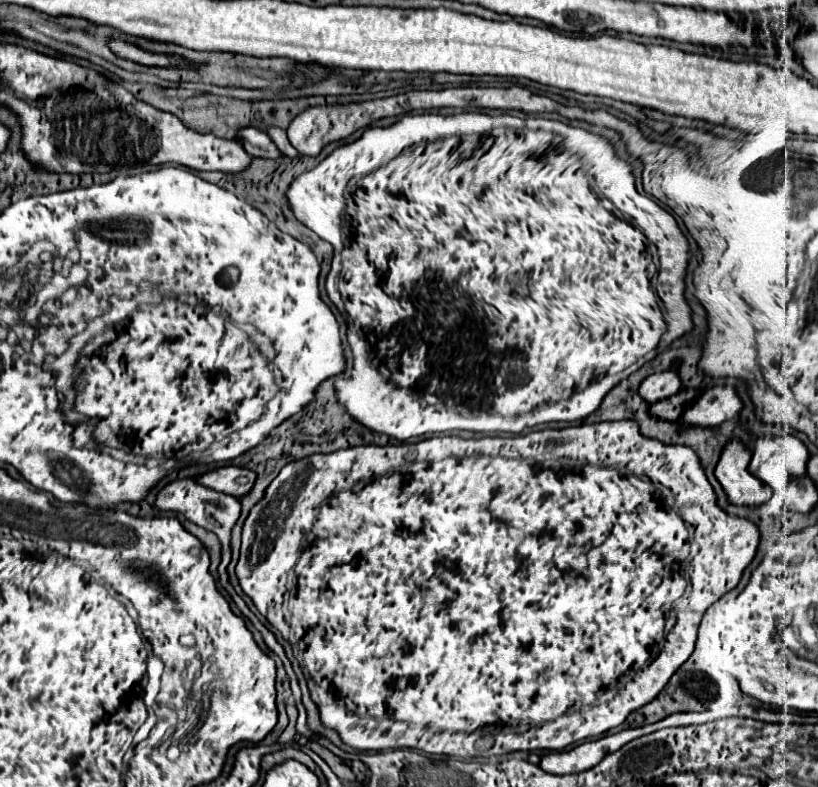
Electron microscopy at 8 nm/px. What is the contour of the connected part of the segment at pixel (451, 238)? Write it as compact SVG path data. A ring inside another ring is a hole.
M462 112L462 114L452 114L452 116L442 116L442 114L406 114L406 116L404 116L404 118L400 118L400 120L398 120L398 122L396 122L396 124L392 124L392 126L386 126L386 128L368 128L368 130L364 130L364 134L362 134L362 136L360 136L360 138L358 138L358 140L354 140L354 142L350 142L350 144L340 144L340 146L338 146L338 148L334 148L334 152L330 152L330 154L328 154L328 156L326 156L326 158L324 158L324 160L320 160L320 162L318 162L318 164L316 164L316 166L314 166L314 168L312 168L312 170L308 170L308 172L302 172L302 174L298 174L298 176L296 176L296 178L294 178L294 180L292 180L292 182L290 182L290 186L288 186L288 190L286 190L286 194L284 194L284 196L286 196L286 202L288 202L288 208L290 208L290 212L292 212L292 214L294 214L294 218L296 218L296 220L300 220L300 222L302 222L302 224L304 224L304 226L306 226L306 228L310 228L310 230L312 230L312 232L314 232L314 234L318 234L318 236L320 236L320 238L322 238L322 240L326 240L326 242L330 242L330 244L332 244L332 248L334 248L334 255L333 255L333 259L332 259L332 263L331 263L331 269L330 269L330 272L328 272L328 275L327 275L327 276L326 276L326 284L325 284L325 287L326 287L326 291L327 291L327 294L328 294L328 296L329 296L329 298L330 298L330 300L331 300L331 301L332 301L332 302L333 302L333 304L334 304L334 305L335 305L335 306L336 306L336 307L337 307L337 308L338 308L338 310L340 310L340 311L345 311L345 307L344 307L344 306L346 306L346 312L348 312L348 316L350 316L350 320L352 320L352 322L354 322L354 328L356 328L356 332L358 332L358 336L360 336L360 338L364 338L364 342L362 342L362 340L360 340L360 338L358 338L358 336L356 336L356 332L352 332L352 328L350 328L350 332L348 332L348 342L350 342L350 343L349 343L349 345L350 345L350 348L351 348L351 350L352 350L352 351L353 351L353 355L354 355L354 364L353 364L353 368L352 368L352 376L350 376L350 382L336 382L336 384L334 384L334 390L336 390L336 400L338 400L338 402L340 402L340 404L342 404L342 406L344 406L344 410L348 410L348 414L352 414L352 418L356 418L356 420L358 420L358 422L360 422L360 424L364 424L364 426L366 426L366 428L370 428L370 430L372 430L372 432L380 432L380 434L386 434L386 436L390 436L390 438L396 438L396 440L402 440L402 442L404 442L404 440L408 440L408 438L414 438L414 436L422 436L422 434L436 434L436 432L448 432L448 430L470 430L470 432L484 432L484 434L490 434L490 432L510 432L510 434L520 434L520 432L522 432L522 430L526 430L526 428L532 428L532 426L538 426L538 424L544 424L544 422L574 422L574 420L582 420L582 418L586 418L586 416L590 416L590 414L592 414L592 412L594 412L594 410L596 410L596 406L600 406L600 402L602 402L602 400L604 400L604 394L608 394L608 390L612 390L612 386L616 386L616 382L622 382L622 380L624 380L624 378L628 378L628 374L632 374L632 372L628 372L628 368L630 368L630 366L634 366L634 364L640 364L640 362L642 362L642 364L644 364L644 360L650 360L650 358L654 358L654 356L656 356L656 354L658 354L658 344L660 344L660 340L662 340L662 334L664 334L664 326L666 326L666 322L664 322L664 318L662 318L662 312L660 312L660 304L658 304L658 296L656 296L656 292L654 292L654 288L652 288L652 284L650 284L650 280L652 280L652 276L654 276L654 274L656 274L656 266L654 266L654 262L652 262L652 258L648 258L648 252L646 252L646 246L644 246L644 240L646 240L646 238L648 238L648 240L650 240L650 242L652 242L652 244L654 244L654 246L656 246L656 250L658 250L658 254L660 254L660 256L674 256L674 266L676 266L676 270L678 270L678 268L680 268L680 266L686 266L686 264L688 264L688 258L690 258L690 252L688 252L688 240L686 240L686 238L684 238L684 234L682 234L682 230L680 230L680 228L678 228L678 224L676 224L676 220L674 220L674 216L672 216L672 214L670 214L670 212L666 212L666 210L664 210L664 208L660 208L660 206L658 206L658 204L656 204L656 202L654 202L654 200L652 200L652 198L644 198L644 196L640 196L640 194L638 194L638 192L636 192L636 186L634 186L634 176L632 176L632 168L630 168L630 164L628 164L628 162L624 162L624 160L620 160L620 158L618 158L618 156L616 156L616 152L614 152L614 148L612 148L612 144L610 144L610 142L608 142L608 140L604 140L604 136L598 136L598 134L594 134L594 132L588 132L588 130L584 130L584 128L578 128L578 126L570 126L570 124L566 124L566 123L564 123L564 122L561 122L561 121L560 121L560 120L546 120L546 118L528 118L528 120L520 120L520 118L518 118L518 117L515 117L515 116L511 116L511 115L510 115L510 114L507 114L507 113L504 113L504 114L501 114L501 115L496 115L496 116L492 116L492 114L484 114L484 112ZM352 176L356 176L356 178L354 178L354 182L358 182L358 188L356 188L356 192L354 192L354 194L352 194L352 198L350 198L350 202L352 202L352 206L346 206L346 198L344 198L344 188L346 188L346 182L348 182L348 180L350 180L350 178L352 178ZM344 206L346 206L346 212L348 212L348 214L350 214L350 222L348 222L348 228L350 228L350 236L348 236L348 242L346 242L346 246L344 246L344 236L342 236L342 212L344 212ZM624 214L626 214L626 216L628 216L628 218L630 218L630 222L634 222L634 224L636 224L636 226L640 226L640 228L642 228L642 232L644 232L644 234L642 234L642 232L640 232L640 230L638 230L638 228L634 228L634 226L632 226L632 224L630 224L630 222L628 222L628 220L626 220L626 218L624 218ZM339 274L342 274L342 280L344 280L344 284L342 284L342 292L340 292L340 291L339 291L339 289L338 289L338 282L339 282L339 278L340 278L340 275L339 275ZM434 280L436 280L436 282L444 282L444 286L446 286L446 288L438 288L438 284L434 284ZM406 314L408 314L408 316L412 316L412 322L408 322L408 326L404 326L404 324L402 324L402 322L404 322L404 320L402 320L402 316L406 316ZM452 370L458 370L458 372L460 372L460 374L456 374L456 376L458 376L458 378L456 378L456 376L454 376L454 374L452 374Z

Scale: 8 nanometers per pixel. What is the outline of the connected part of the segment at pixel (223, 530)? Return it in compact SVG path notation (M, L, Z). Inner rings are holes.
M182 478L182 480L174 480L170 484L166 484L164 488L158 490L154 506L158 510L170 510L170 512L178 512L184 514L190 522L214 532L220 538L222 544L222 558L228 562L230 560L230 530L236 524L238 516L240 516L240 502L234 496L222 494L222 492L214 492L206 486L196 484L190 478Z

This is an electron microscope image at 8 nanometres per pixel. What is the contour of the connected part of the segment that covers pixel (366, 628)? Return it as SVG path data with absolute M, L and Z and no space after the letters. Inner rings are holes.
M616 420L560 430L546 428L514 438L464 440L434 436L416 444L356 446L290 462L244 520L236 576L258 612L268 618L284 640L288 640L288 628L292 630L292 652L308 678L310 696L320 710L322 724L336 730L344 744L356 750L416 748L458 758L504 756L516 750L562 750L620 726L630 712L652 702L692 654L706 608L738 586L744 568L758 550L758 538L760 534L752 520L726 514L718 506L716 494L692 448L644 438L636 422ZM692 540L697 553L687 565L690 584L686 587L684 560L690 556ZM664 638L664 648L652 658ZM484 738L492 738L494 744L482 748Z

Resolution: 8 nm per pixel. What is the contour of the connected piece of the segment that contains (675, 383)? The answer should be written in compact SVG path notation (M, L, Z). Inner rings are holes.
M660 372L660 374L652 374L648 376L642 384L640 384L640 396L646 402L658 402L664 398L670 398L672 394L676 394L682 388L682 380L676 372Z

